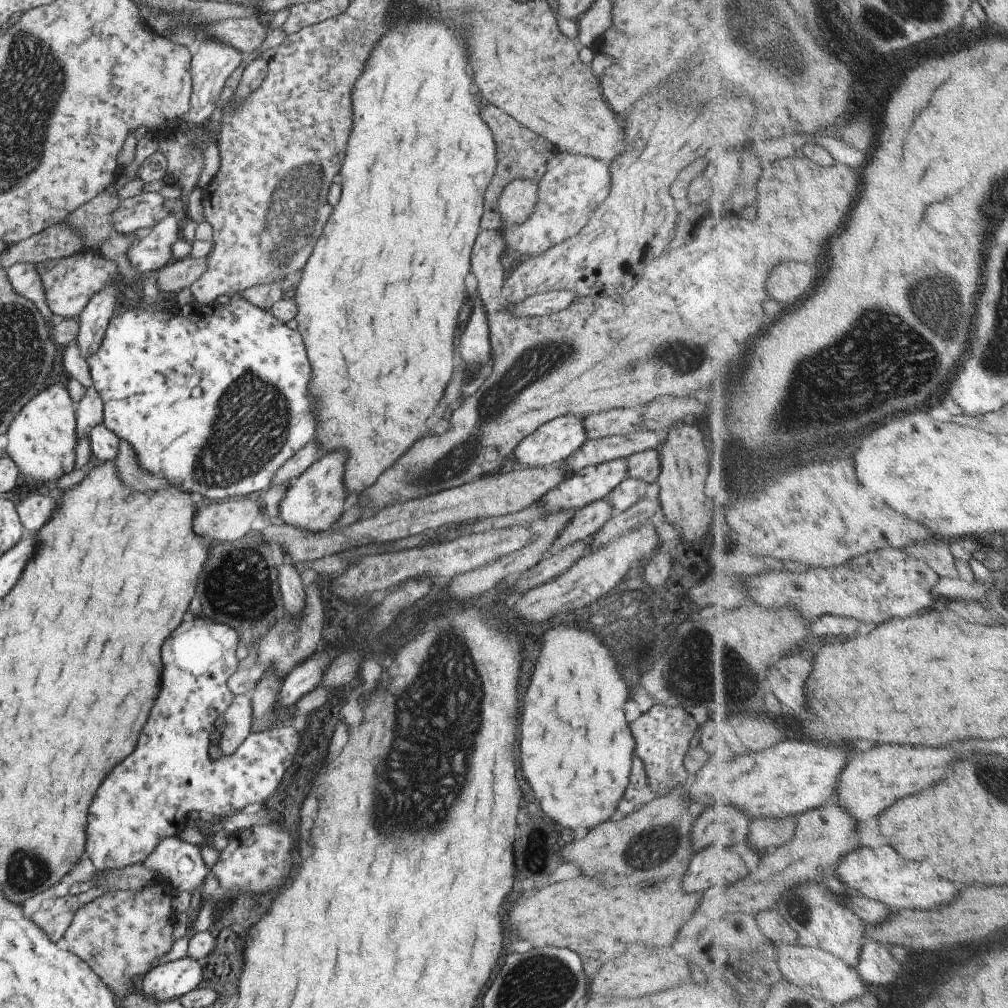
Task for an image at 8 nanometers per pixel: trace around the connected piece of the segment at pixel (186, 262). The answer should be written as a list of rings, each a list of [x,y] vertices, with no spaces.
[[[186,256],[183,259],[171,260],[164,267],[157,269],[155,284],[158,292],[175,297],[181,288],[187,288],[203,274],[206,267],[205,259],[194,259]]]

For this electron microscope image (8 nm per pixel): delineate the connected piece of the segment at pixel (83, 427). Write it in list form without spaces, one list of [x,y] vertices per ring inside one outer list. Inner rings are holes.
[[[87,387],[85,394],[75,404],[76,420],[76,442],[87,437],[95,425],[102,424],[102,402],[93,387]]]

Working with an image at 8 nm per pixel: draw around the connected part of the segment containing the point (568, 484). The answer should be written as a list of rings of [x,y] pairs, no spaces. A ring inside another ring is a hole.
[[[615,459],[593,466],[586,466],[572,475],[563,477],[562,481],[554,486],[551,490],[547,490],[537,500],[537,504],[543,510],[543,517],[550,514],[567,513],[568,511],[575,511],[575,513],[583,508],[585,505],[593,501],[603,499],[607,493],[622,481],[627,478],[626,466],[623,459]]]

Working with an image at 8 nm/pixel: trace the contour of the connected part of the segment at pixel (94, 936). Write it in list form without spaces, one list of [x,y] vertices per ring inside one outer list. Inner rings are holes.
[[[167,881],[141,890],[124,890],[106,892],[103,896],[96,898],[82,906],[74,914],[69,928],[63,933],[67,941],[67,950],[82,960],[93,972],[110,988],[119,1006],[123,1006],[124,999],[128,994],[137,990],[133,983],[133,977],[145,974],[151,970],[156,961],[167,954],[173,944],[171,928],[173,928],[175,912],[171,908],[171,898],[176,894],[173,887]]]

